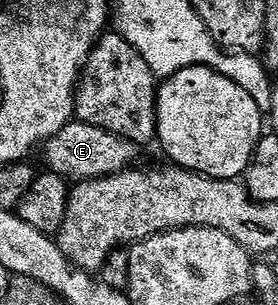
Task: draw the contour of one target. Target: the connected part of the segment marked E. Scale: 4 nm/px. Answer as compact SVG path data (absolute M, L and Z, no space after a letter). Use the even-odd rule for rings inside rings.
M71 122L45 141L44 152L45 160L49 163L46 164L48 171L58 172L60 176L80 182L97 180L100 176L110 176L111 173L130 167L136 161L133 159L136 158L139 148L132 140L125 140L105 128L84 122Z

